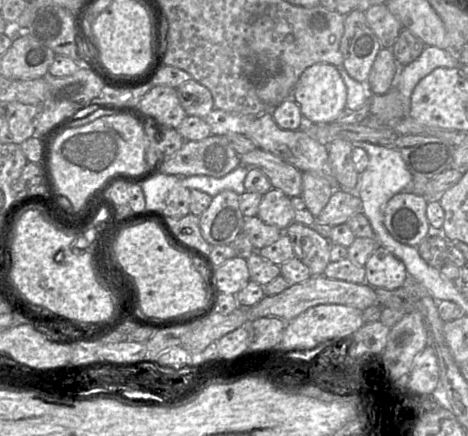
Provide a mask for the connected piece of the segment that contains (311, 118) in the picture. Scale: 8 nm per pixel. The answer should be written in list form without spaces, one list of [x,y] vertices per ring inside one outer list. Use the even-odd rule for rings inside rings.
[[[316,63],[300,75],[291,98],[298,104],[306,124],[330,124],[346,108],[347,89],[338,69]]]

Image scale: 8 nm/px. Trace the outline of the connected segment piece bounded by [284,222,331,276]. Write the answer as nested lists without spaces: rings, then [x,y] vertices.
[[[293,222],[284,233],[289,237],[294,255],[309,269],[311,275],[323,275],[331,262],[331,242],[318,234],[312,227]]]

